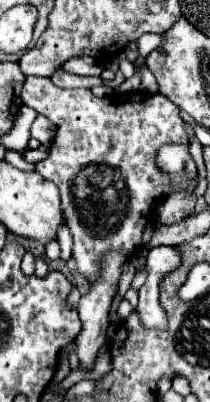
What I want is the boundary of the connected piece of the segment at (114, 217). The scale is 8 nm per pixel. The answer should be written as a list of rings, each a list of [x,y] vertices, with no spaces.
[[[26,76],[22,102],[56,124],[56,138],[50,146],[50,156],[36,164],[36,172],[58,186],[62,212],[74,238],[72,260],[76,262],[78,272],[90,284],[94,284],[100,278],[102,258],[106,252],[122,252],[126,258],[130,258],[138,250],[142,250],[142,234],[146,226],[154,220],[158,204],[176,188],[166,172],[162,174],[156,164],[158,148],[166,144],[190,146],[192,138],[184,128],[186,120],[182,118],[182,110],[160,92],[132,92],[96,97],[86,88],[58,88],[50,82],[50,78],[44,76]]]

